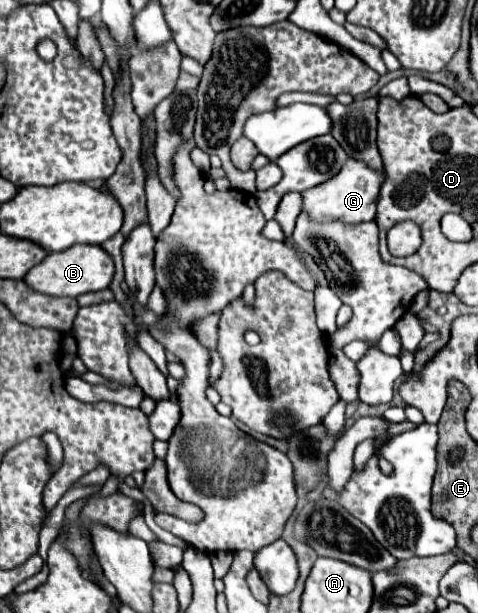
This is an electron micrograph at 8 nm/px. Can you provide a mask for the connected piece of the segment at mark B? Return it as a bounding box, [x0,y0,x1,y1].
[25,246,113,296]

